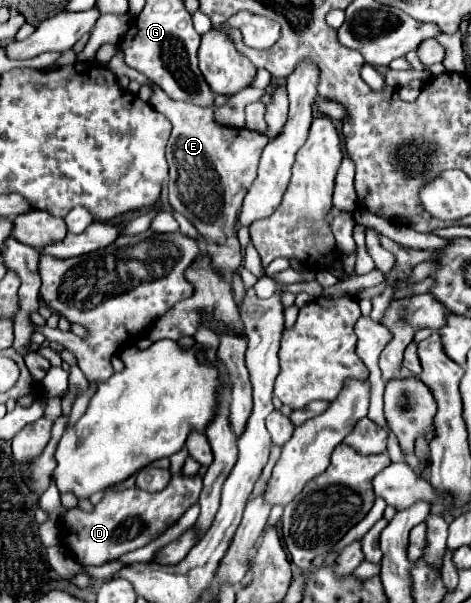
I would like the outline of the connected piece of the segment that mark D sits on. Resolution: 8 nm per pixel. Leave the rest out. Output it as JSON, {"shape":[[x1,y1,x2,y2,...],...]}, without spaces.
{"shape":[[186,449,172,455,172,481,160,493,144,493,142,489,130,487,122,491,110,491,102,497,102,501,94,507,92,513,82,509,68,509,62,519,62,539,70,549,72,557,86,565,102,565,110,559,116,559,128,551,148,545,156,537,160,537,168,525,172,527,188,507,198,503,198,495,202,491,202,477,184,477,182,467,186,459]]}

